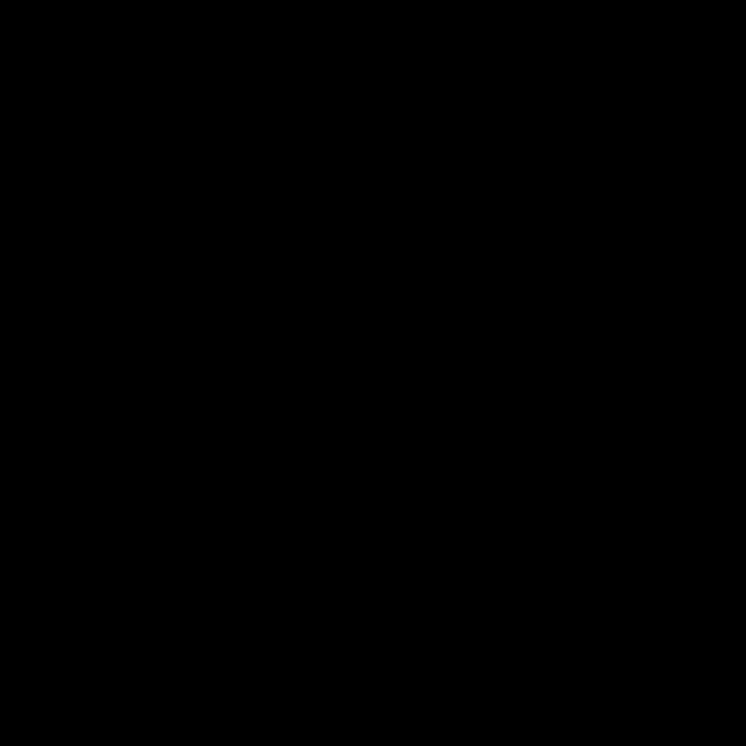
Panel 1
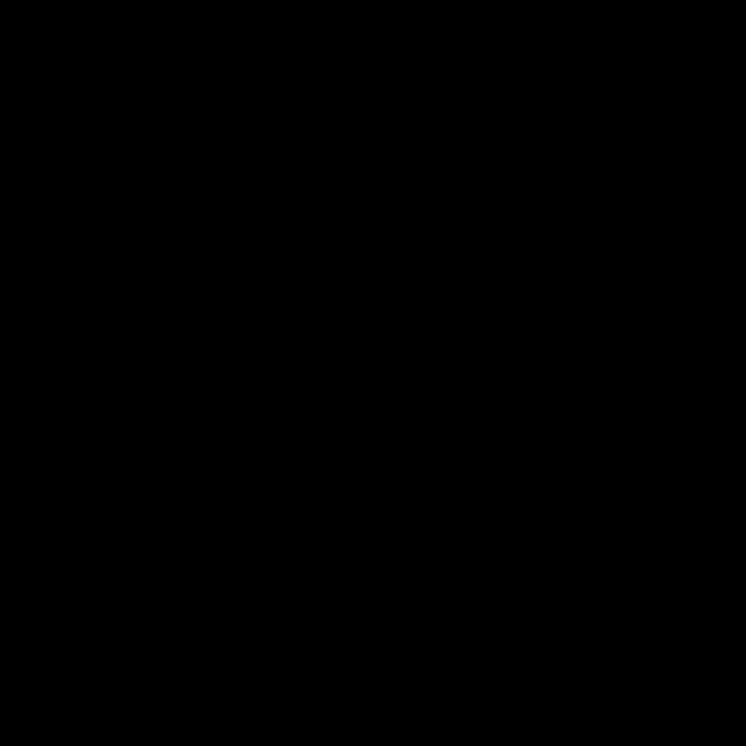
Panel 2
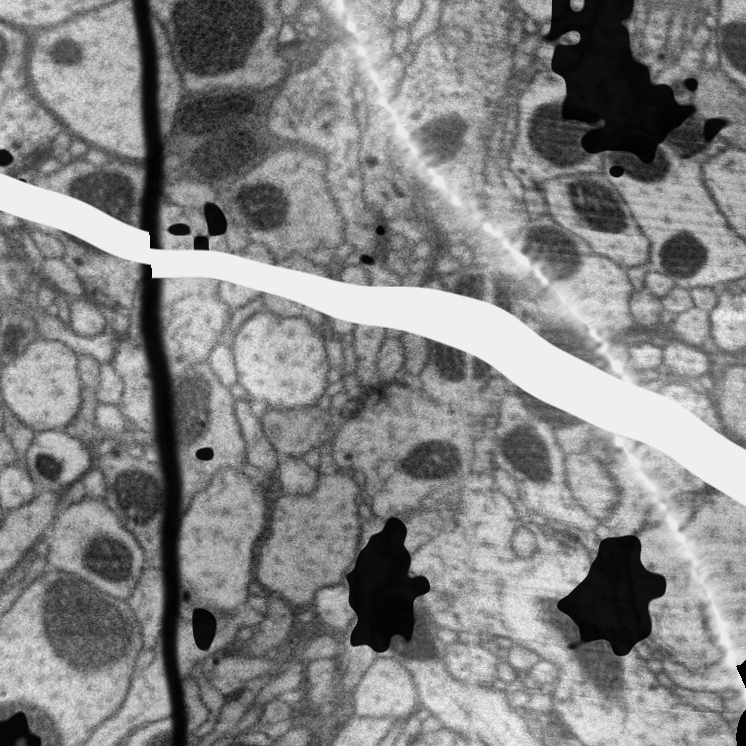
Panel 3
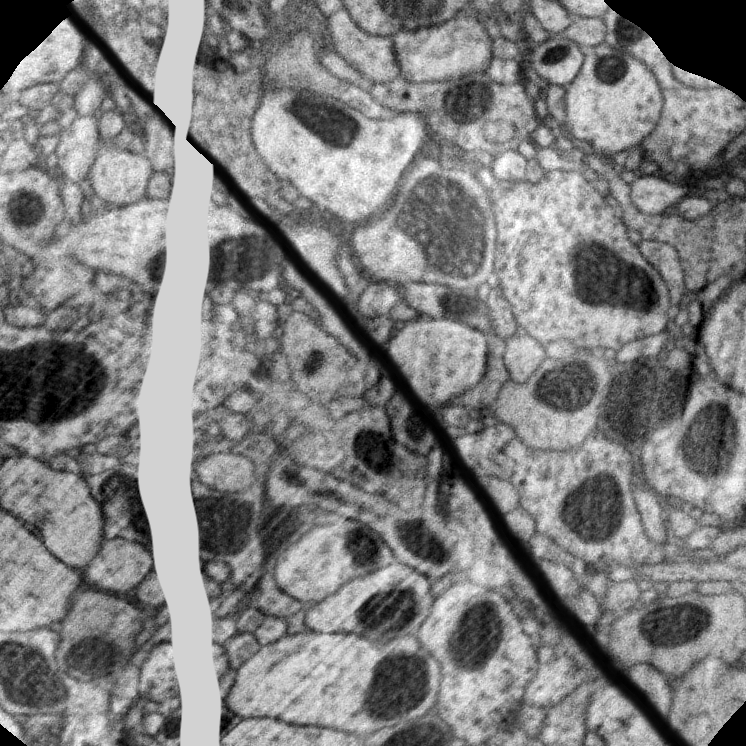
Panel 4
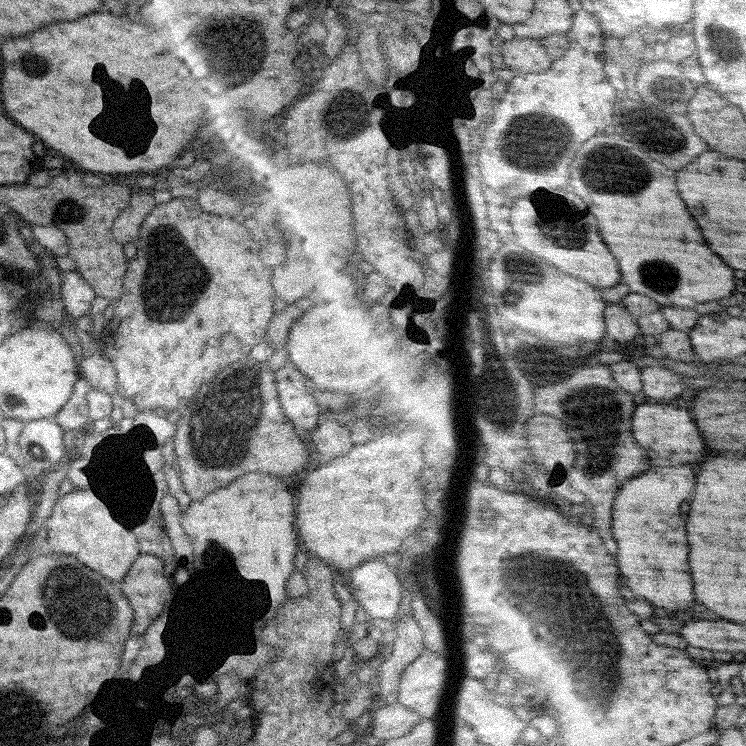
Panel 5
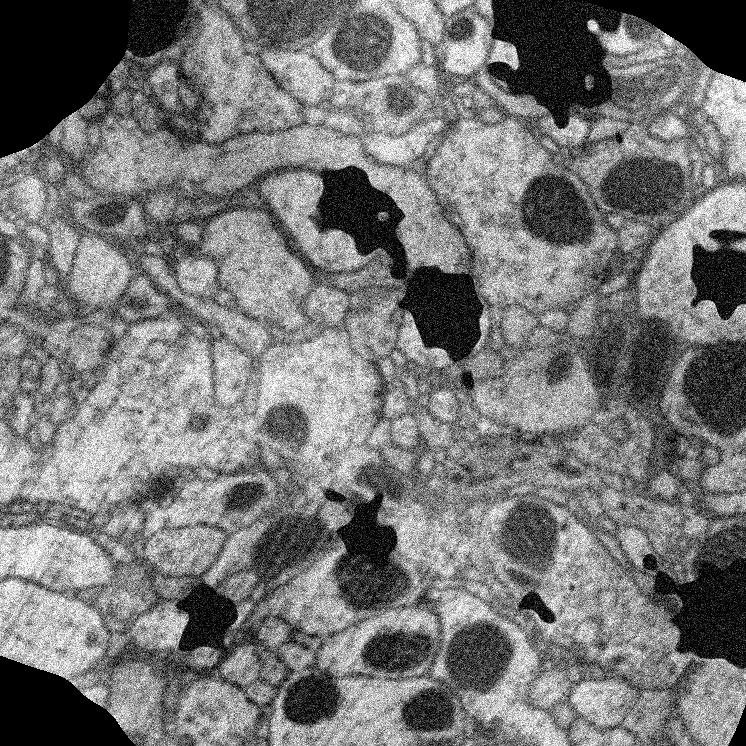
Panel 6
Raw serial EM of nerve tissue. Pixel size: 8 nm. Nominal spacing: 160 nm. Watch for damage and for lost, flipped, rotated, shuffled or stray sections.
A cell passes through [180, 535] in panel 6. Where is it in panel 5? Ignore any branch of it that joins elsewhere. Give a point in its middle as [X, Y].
[555, 447]

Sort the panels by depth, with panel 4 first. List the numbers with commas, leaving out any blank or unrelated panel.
4, 5, 3, 6

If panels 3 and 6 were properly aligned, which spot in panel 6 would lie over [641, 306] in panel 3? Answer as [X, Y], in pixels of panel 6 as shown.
[284, 631]

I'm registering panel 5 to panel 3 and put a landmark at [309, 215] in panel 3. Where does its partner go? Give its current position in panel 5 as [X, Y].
[335, 218]

